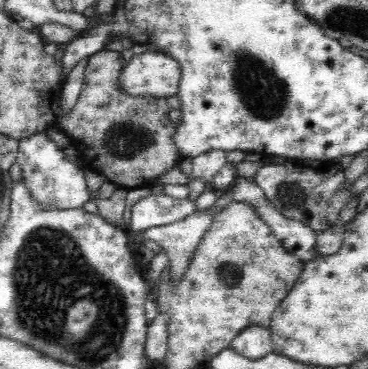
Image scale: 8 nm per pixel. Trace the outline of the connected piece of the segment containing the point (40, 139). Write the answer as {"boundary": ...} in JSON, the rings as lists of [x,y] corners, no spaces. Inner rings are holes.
{"boundary":[[[33,133],[30,137],[22,137],[18,149],[16,163],[22,168],[21,180],[26,184],[26,190],[30,192],[34,202],[37,202],[43,210],[81,208],[90,199],[84,168],[67,157],[67,152],[63,152],[43,133]]]}

